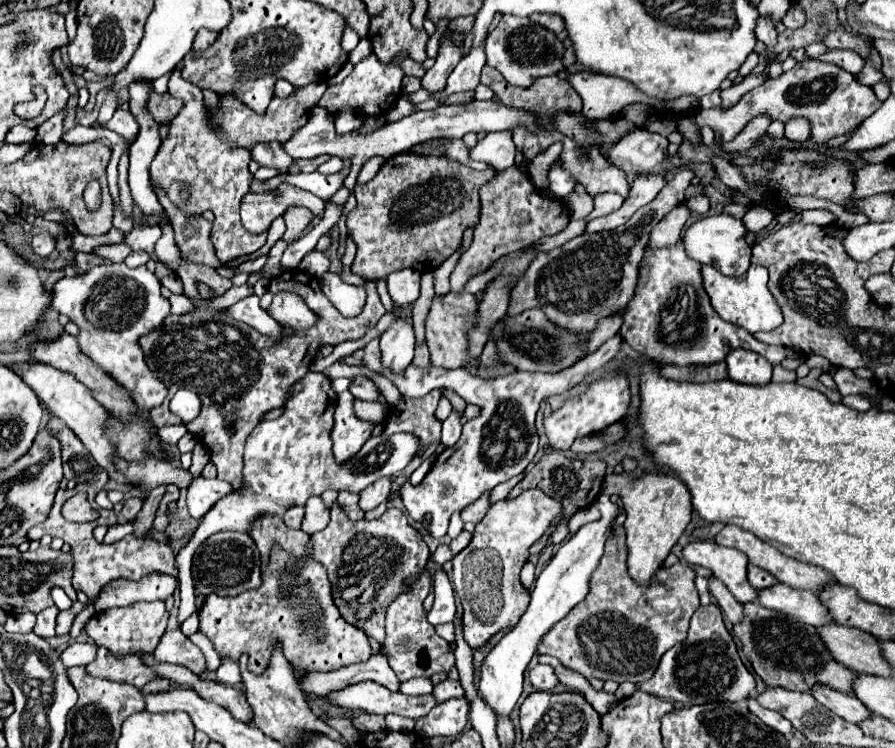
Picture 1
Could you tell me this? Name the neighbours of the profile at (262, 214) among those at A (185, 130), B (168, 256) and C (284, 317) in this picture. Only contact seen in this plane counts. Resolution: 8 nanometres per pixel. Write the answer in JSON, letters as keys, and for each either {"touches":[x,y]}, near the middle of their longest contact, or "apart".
{"A":{"touches":[241,221]},"B":"apart","C":"apart"}

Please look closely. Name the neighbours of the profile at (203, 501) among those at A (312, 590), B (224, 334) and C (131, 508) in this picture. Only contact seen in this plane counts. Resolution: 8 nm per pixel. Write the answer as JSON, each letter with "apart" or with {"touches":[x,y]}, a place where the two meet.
{"A":"apart","B":{"touches":[227,482]},"C":"apart"}

